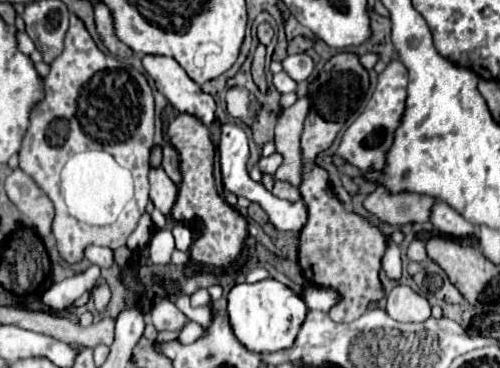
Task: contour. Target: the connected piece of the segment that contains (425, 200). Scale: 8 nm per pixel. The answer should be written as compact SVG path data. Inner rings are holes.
M383 183L365 199L365 209L377 215L389 225L407 225L407 223L427 223L431 209L437 203L431 195L419 193L391 193Z

